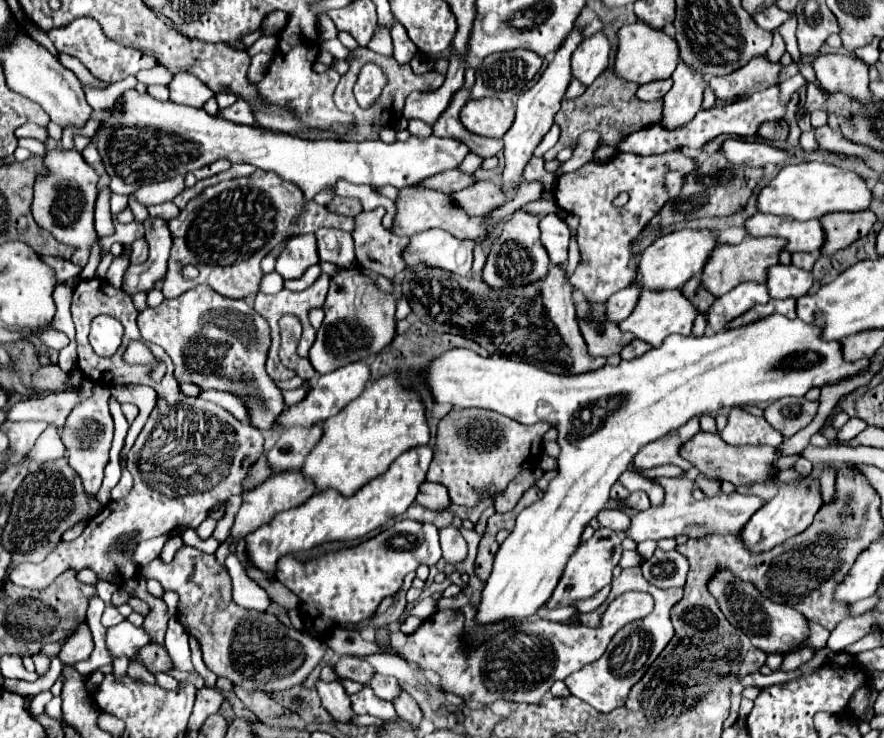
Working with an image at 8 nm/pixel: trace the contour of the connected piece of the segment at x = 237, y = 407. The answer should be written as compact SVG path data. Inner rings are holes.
M206 389L202 395L204 395L204 399L216 401L220 407L224 407L226 411L230 411L238 421L246 421L246 419L248 419L248 409L246 409L246 405L244 405L242 399L236 397L234 393L216 391L216 389Z

